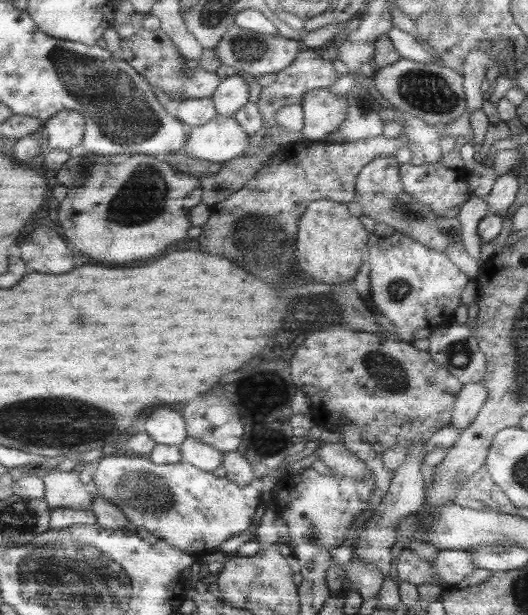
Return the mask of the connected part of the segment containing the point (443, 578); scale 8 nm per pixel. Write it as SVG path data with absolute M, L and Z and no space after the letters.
M465 550L437 551L432 561L432 572L442 588L455 587L474 569L470 554Z

